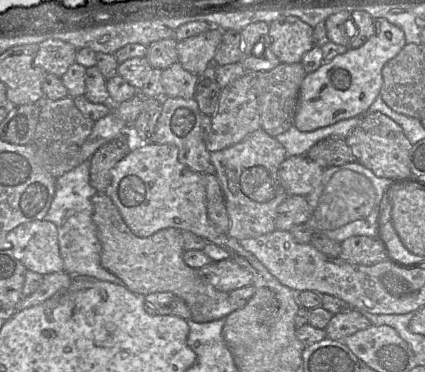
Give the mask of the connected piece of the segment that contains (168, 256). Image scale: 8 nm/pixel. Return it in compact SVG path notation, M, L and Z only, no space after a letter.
M96 193L91 203L93 221L102 246L101 265L117 276L130 291L143 296L171 292L187 304L191 313L190 320L198 323L225 319L233 311L229 293L217 290L203 281L197 274L198 269L184 262L182 231L165 228L149 237L140 238L131 232L106 193Z

